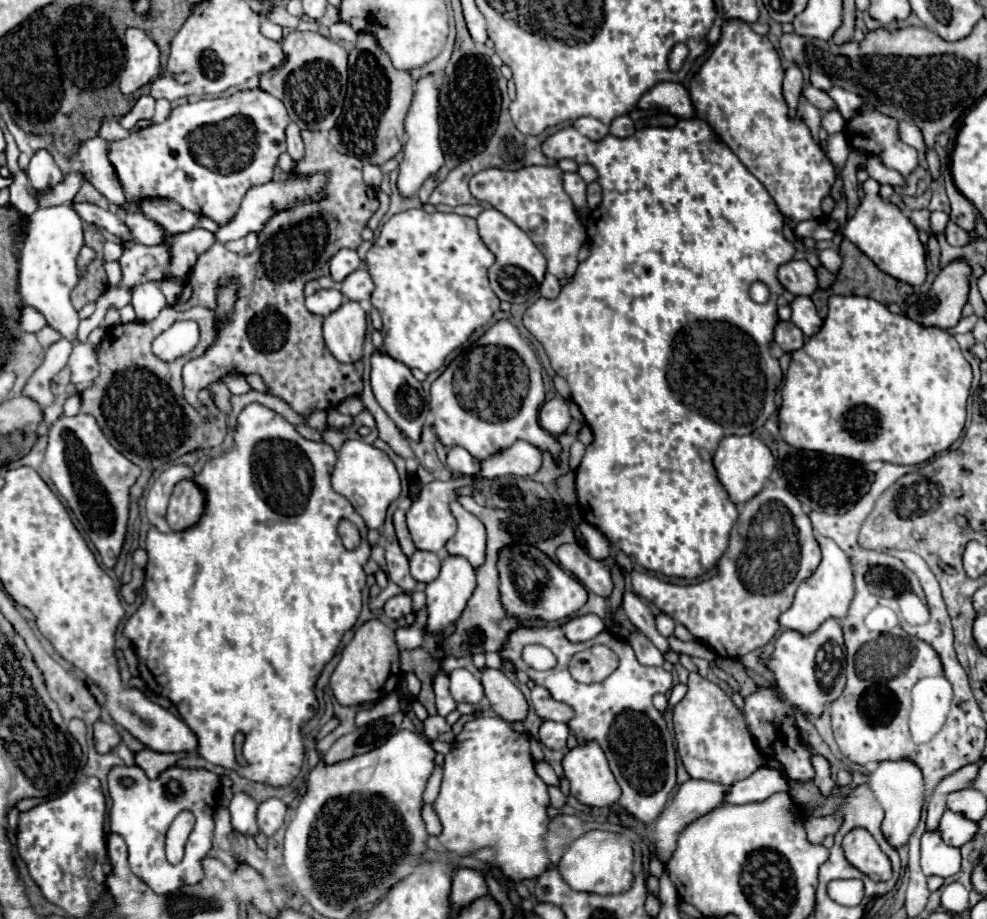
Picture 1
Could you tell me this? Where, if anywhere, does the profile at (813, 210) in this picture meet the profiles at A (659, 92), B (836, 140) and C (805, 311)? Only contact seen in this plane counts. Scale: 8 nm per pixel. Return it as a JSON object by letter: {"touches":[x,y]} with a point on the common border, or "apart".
{"A":{"touches":[692,103]},"B":{"touches":[827,156]},"C":"apart"}

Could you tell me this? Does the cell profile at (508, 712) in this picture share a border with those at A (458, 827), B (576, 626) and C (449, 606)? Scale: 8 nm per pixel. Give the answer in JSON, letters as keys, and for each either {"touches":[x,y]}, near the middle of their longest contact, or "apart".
{"A":{"touches":[501,717]},"B":"apart","C":"apart"}

